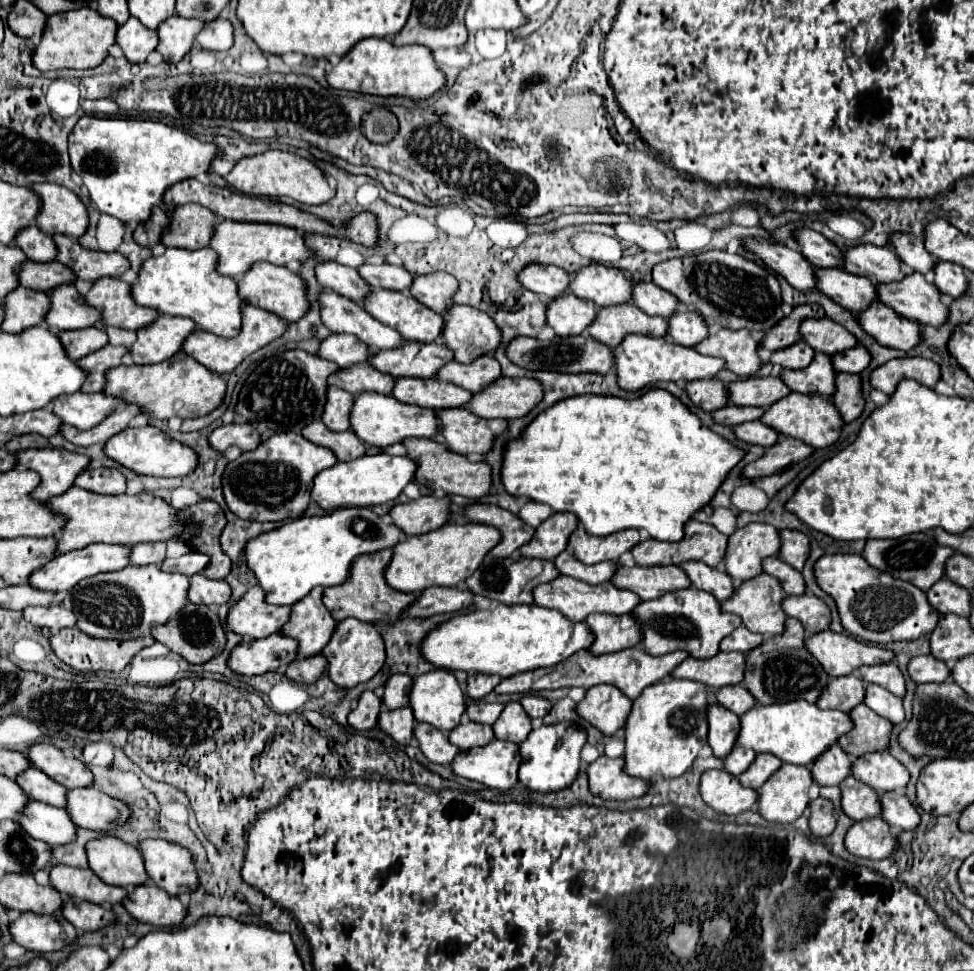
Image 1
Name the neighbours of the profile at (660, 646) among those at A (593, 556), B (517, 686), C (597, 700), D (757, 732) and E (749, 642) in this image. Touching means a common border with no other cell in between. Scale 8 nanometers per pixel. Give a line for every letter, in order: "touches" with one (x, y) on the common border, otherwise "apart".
A: apart
B: touches (664, 653)
C: apart
D: apart
E: touches (728, 635)

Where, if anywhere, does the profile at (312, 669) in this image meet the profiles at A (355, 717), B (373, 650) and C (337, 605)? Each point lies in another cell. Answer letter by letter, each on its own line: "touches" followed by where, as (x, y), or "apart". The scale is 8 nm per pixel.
A: apart
B: touches (326, 661)
C: apart

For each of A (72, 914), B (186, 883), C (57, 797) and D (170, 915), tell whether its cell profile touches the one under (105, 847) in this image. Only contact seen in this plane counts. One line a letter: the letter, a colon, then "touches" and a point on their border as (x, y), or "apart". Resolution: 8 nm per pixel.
A: apart
B: touches (143, 863)
C: apart
D: touches (138, 885)

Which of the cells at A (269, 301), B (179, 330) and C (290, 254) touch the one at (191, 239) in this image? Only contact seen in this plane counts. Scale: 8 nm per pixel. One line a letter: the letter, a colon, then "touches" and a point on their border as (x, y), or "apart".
A: apart
B: apart
C: touches (213, 233)

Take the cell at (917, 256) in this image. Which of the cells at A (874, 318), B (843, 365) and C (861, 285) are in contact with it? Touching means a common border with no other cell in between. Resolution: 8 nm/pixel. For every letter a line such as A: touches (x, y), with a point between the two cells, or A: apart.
A: apart
B: apart
C: apart

